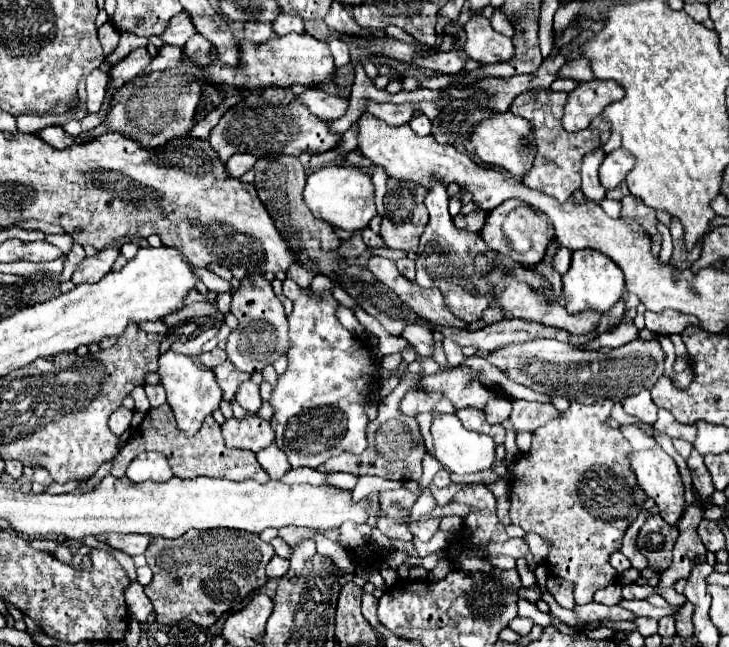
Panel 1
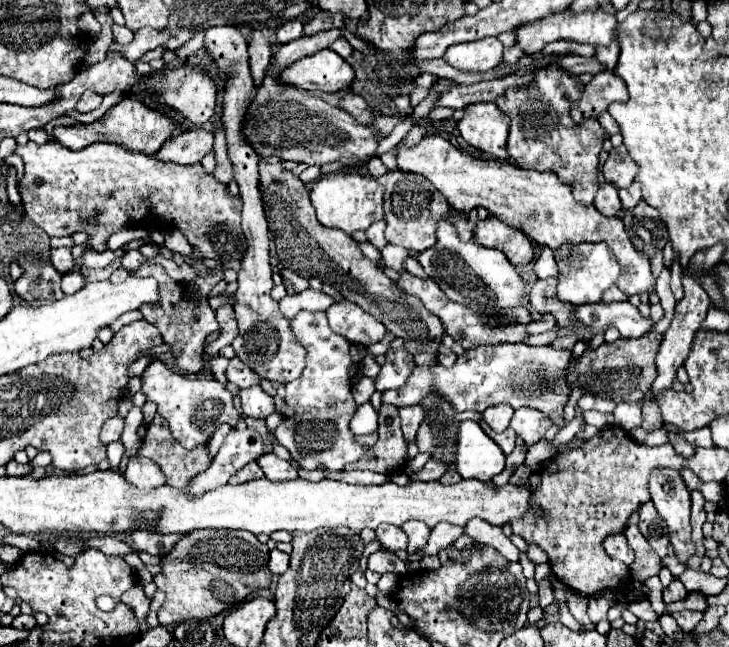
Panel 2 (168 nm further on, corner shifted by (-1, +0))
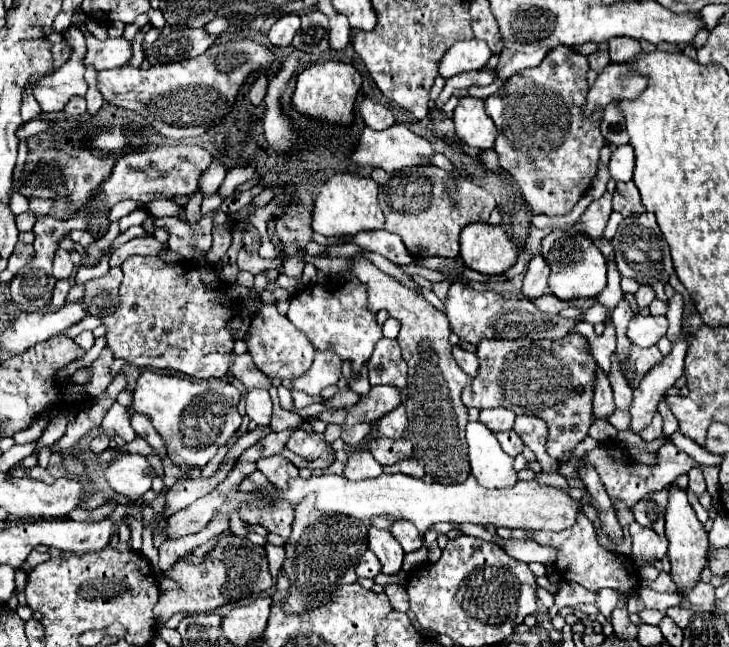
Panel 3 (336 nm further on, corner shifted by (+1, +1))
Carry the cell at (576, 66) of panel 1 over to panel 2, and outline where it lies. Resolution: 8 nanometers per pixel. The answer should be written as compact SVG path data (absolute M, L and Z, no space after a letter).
M612 40L608 46L598 46L596 58L606 64L606 70L614 70L616 68L618 56L620 56L620 48L618 48L618 42L616 40Z

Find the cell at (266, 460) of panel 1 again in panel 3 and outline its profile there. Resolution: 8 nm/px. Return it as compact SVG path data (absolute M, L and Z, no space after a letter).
M272 455L272 457L260 459L258 471L262 471L274 487L284 487L284 483L290 477L298 477L298 469L288 459L284 459L282 455Z

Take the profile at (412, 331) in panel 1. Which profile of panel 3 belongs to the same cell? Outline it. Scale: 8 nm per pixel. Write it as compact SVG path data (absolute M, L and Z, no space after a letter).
M456 345L456 347L452 349L452 355L454 355L456 363L460 365L460 369L462 369L464 373L468 373L470 377L472 377L472 375L476 375L476 371L478 371L478 359L476 359L476 355L474 355L474 353L464 351L464 349L460 349L460 347Z

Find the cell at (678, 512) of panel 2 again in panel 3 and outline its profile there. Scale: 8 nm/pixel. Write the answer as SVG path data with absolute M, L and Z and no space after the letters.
M668 485L668 507L666 507L666 537L670 541L668 557L672 563L672 579L682 589L694 587L698 581L700 571L706 567L706 551L708 551L708 535L704 531L704 525L696 519L694 509L688 503L686 491L678 485Z

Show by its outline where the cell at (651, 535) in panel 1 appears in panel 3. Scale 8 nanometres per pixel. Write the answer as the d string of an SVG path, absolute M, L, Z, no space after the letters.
M666 489L656 491L656 495L650 495L648 499L640 499L636 507L632 507L636 521L642 527L650 527L658 535L664 535L664 511L668 503L668 493Z

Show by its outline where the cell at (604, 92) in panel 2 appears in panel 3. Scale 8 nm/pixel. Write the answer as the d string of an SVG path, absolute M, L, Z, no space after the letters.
M610 63L598 75L596 83L588 91L584 115L594 113L598 107L606 107L612 101L636 99L644 91L646 79L642 75L630 73L626 63Z

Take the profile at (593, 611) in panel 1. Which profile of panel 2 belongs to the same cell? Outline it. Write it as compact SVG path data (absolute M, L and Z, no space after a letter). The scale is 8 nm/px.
M642 598L642 600L638 600L638 602L634 602L634 604L630 604L628 606L638 618L642 618L642 620L648 620L648 622L654 622L654 620L658 620L662 614L656 614L654 610L652 610L652 606L650 606L650 600L648 598Z

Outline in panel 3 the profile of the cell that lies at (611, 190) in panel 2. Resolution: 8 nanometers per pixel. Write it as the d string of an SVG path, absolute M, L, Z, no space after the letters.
M606 191L600 199L588 205L588 209L580 217L580 223L584 223L584 231L588 231L588 235L602 235L610 213L612 213L612 193Z

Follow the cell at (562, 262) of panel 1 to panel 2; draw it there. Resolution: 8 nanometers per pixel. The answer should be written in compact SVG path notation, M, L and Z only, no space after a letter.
M542 248L542 254L534 264L534 274L540 280L550 278L550 276L558 276L558 266L556 266L556 260L554 260L554 254L550 248Z

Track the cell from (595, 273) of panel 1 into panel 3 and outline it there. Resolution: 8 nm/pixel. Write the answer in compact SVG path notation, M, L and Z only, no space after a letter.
M554 229L548 237L542 239L540 253L552 271L548 285L558 299L594 299L606 287L606 261L600 249L584 239L584 235L568 235L568 231Z

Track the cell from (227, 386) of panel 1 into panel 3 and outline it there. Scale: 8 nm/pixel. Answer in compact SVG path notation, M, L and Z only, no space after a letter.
M248 353L234 357L234 365L230 367L230 373L234 379L242 381L246 389L254 389L254 387L268 389L268 377L260 369L256 369Z

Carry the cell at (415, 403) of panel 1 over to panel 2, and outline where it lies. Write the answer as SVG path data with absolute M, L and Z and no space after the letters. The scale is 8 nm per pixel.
M416 404L416 406L404 406L400 408L400 420L402 420L402 434L406 442L414 442L416 438L416 430L424 418L424 410Z

